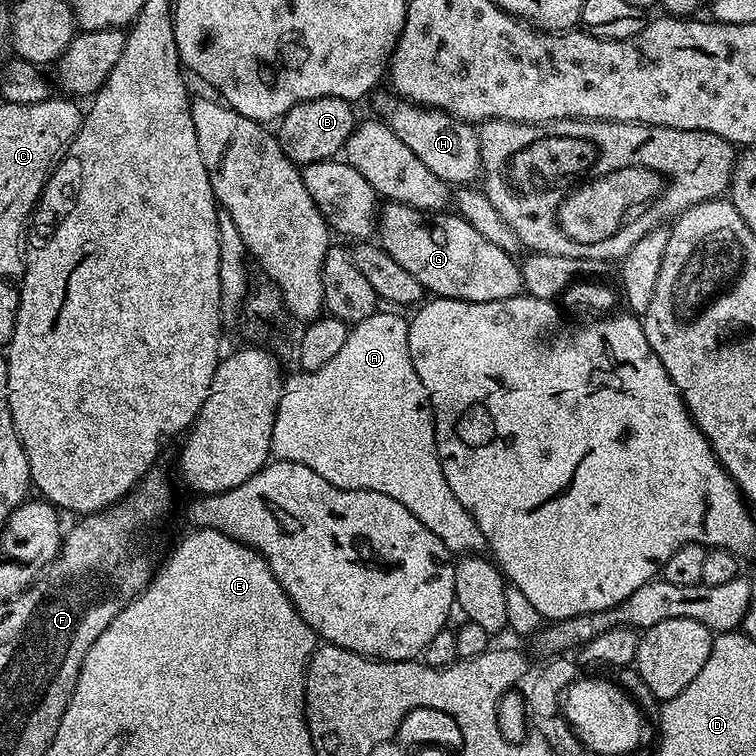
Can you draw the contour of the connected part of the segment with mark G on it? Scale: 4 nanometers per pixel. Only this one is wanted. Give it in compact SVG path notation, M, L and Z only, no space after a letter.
M389 201L381 207L378 216L378 242L397 264L418 278L419 284L431 295L448 300L498 301L523 291L519 263L513 255L495 246L457 213L439 210L433 213L431 222L428 218L423 210Z

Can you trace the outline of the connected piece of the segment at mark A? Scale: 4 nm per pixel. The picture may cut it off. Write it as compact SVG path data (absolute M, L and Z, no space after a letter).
M377 310L370 318L362 318L362 322L349 327L346 342L330 362L317 372L296 370L285 379L274 418L271 455L310 466L314 474L322 474L326 482L339 488L361 488L394 498L453 554L483 553L488 543L482 530L478 530L478 522L458 502L454 490L450 490L450 482L446 482L446 474L442 474L436 449L436 417L432 415L426 386L422 386L422 378L414 371L414 362L410 362L408 320L396 312L399 311Z

